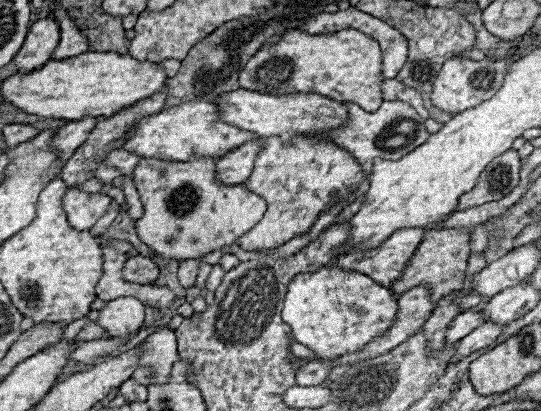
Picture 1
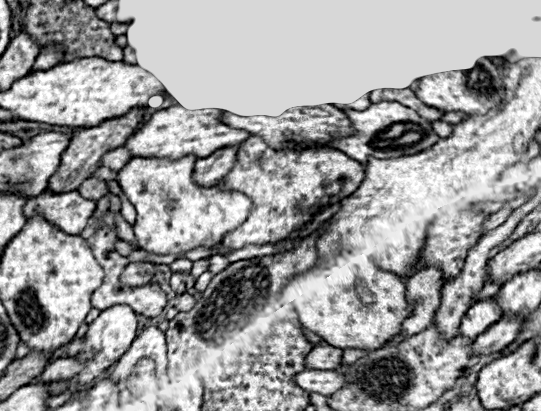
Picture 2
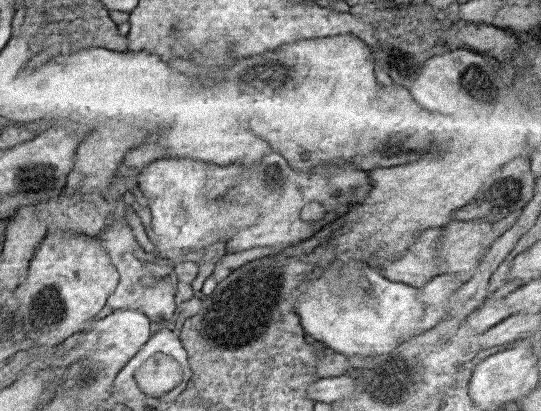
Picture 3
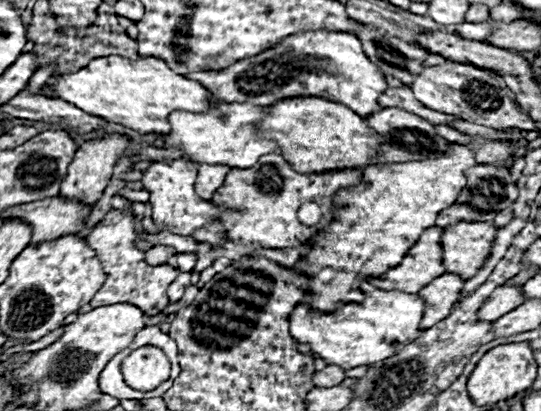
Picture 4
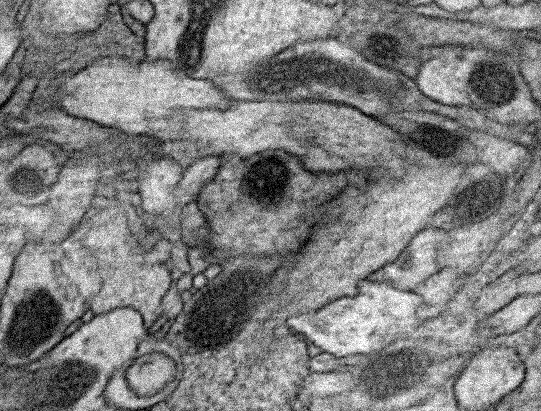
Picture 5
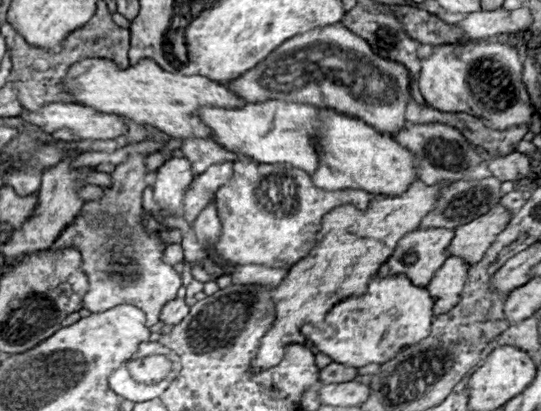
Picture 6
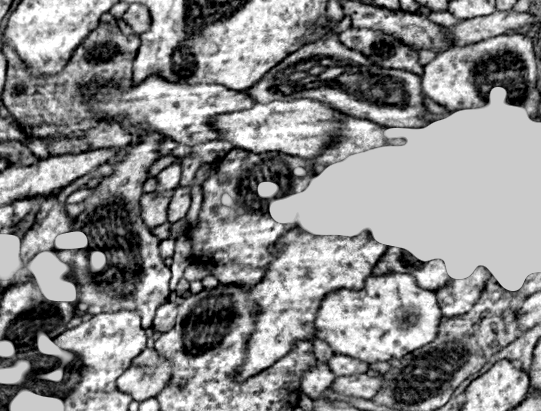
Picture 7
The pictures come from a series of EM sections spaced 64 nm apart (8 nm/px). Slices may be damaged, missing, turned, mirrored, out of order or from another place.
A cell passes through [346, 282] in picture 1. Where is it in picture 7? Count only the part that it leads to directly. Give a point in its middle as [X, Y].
[393, 316]

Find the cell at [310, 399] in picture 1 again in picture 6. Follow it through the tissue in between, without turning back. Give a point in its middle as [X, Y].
[354, 394]

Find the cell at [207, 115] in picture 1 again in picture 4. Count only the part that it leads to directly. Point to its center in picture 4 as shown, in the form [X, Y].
[226, 136]

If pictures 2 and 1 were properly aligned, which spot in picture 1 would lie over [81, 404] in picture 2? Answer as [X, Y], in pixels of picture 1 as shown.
[81, 384]

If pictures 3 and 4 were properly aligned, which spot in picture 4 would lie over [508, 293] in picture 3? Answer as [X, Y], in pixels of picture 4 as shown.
[508, 290]

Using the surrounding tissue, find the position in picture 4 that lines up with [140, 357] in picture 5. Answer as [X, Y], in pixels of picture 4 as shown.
[136, 350]

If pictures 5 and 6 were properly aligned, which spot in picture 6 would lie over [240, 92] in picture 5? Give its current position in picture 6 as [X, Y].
[240, 90]

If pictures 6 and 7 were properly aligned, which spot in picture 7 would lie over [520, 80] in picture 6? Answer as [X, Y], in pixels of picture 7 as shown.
[532, 79]

